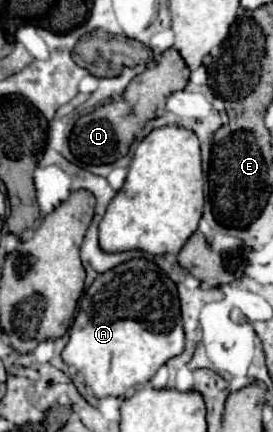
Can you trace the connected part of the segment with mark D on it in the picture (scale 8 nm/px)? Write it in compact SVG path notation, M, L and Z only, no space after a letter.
M176 49L164 51L162 59L154 67L144 69L130 81L130 85L126 87L126 91L122 95L122 101L106 103L100 109L82 115L76 121L72 135L70 135L70 149L72 149L74 157L86 165L112 163L112 161L124 157L128 153L136 133L150 119L160 117L164 113L168 95L186 87L188 75L190 75L190 69L188 69L186 61L182 61L182 55Z

